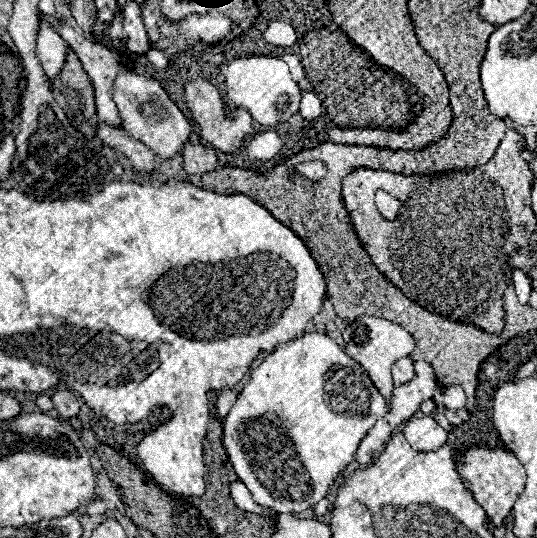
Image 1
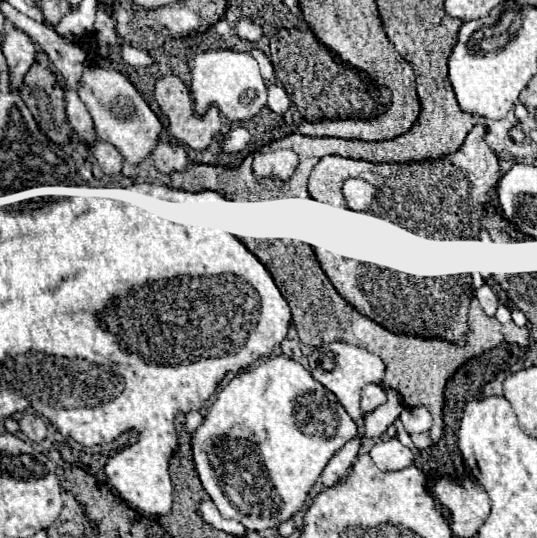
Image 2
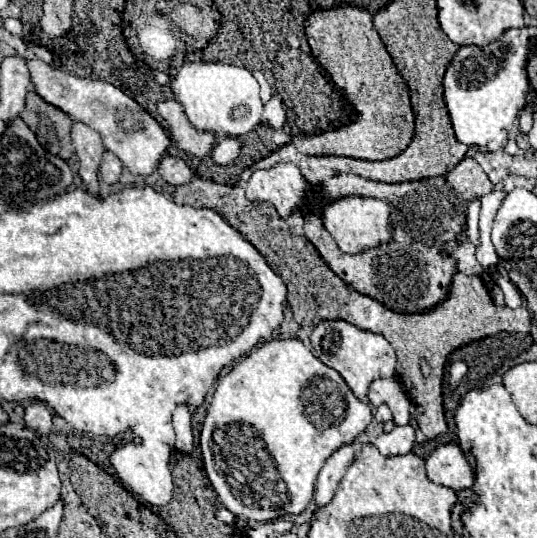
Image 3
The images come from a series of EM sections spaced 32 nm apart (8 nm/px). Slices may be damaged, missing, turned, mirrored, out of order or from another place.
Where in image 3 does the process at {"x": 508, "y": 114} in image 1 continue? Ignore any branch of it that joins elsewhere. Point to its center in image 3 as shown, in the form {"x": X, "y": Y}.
{"x": 485, "y": 88}

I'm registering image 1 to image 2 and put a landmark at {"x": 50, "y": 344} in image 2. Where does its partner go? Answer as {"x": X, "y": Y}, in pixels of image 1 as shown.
{"x": 84, "y": 318}

